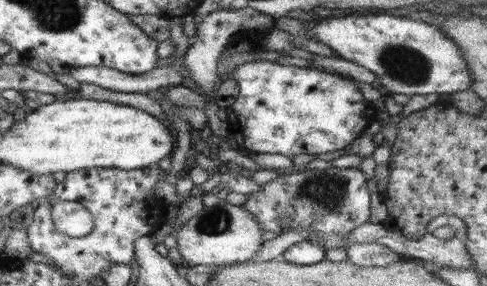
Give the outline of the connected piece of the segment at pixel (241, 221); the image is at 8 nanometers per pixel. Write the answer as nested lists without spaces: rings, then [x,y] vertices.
[[[224,200],[215,207],[205,207],[184,223],[175,232],[177,248],[181,257],[190,266],[222,266],[250,263],[256,260],[256,254],[264,240],[265,229],[258,225],[256,217],[246,211],[242,205],[234,205]]]

